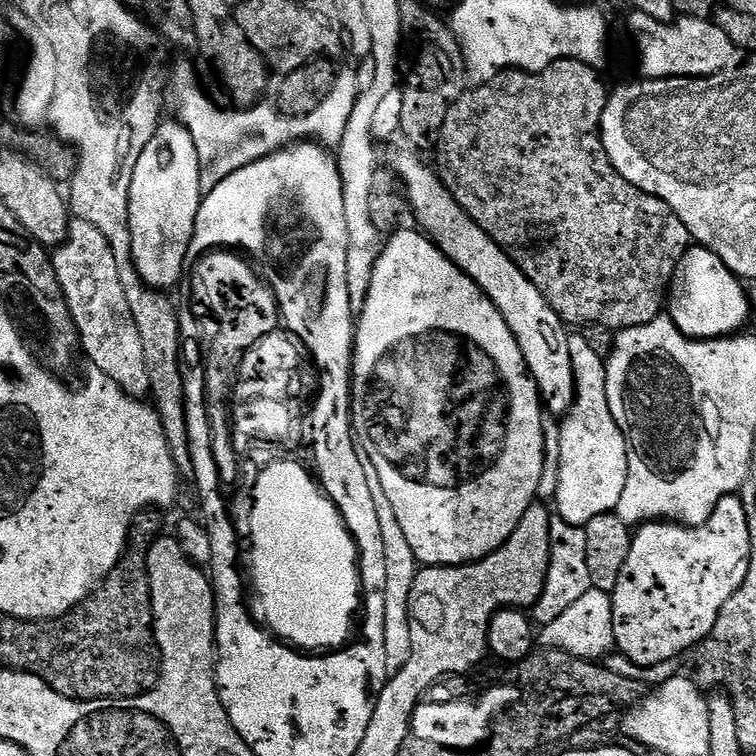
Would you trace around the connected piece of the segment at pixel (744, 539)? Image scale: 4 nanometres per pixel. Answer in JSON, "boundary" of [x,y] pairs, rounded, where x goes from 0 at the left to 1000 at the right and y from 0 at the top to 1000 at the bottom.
{"boundary":[[[970,653],[955,659],[950,669],[939,680],[939,685],[931,693],[923,694],[922,698],[906,698],[902,693],[890,693],[888,690],[858,690],[848,693],[840,700],[833,722],[833,733],[828,733],[828,749],[823,749],[823,759],[817,759],[817,775],[807,786],[810,791],[810,806],[812,807],[812,844],[815,845],[815,857],[819,866],[833,870],[844,881],[870,881],[870,876],[893,873],[903,869],[903,862],[914,864],[922,852],[944,833],[944,823],[960,802],[960,796],[981,775],[981,770],[989,758],[989,739],[992,738],[992,701],[987,690],[987,677],[981,669],[978,655]]]}

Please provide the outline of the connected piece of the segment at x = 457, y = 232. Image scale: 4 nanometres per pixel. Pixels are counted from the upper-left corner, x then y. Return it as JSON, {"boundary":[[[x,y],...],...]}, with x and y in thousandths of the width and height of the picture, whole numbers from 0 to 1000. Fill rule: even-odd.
{"boundary":[[[538,198],[521,216],[521,226],[537,250],[544,284],[550,284],[562,312],[603,349],[648,394],[648,399],[664,415],[669,431],[680,442],[693,470],[698,493],[714,519],[718,538],[737,553],[750,550],[762,533],[762,501],[751,462],[753,440],[741,417],[717,394],[717,389],[696,368],[681,343],[646,311],[606,272],[593,247],[582,238],[575,221],[565,222],[552,202]]]}

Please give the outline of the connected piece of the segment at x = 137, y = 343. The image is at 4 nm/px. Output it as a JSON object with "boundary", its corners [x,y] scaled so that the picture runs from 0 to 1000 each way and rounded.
{"boundary":[[[97,290],[90,298],[90,312],[67,335],[69,356],[77,378],[85,390],[93,421],[106,443],[104,459],[116,470],[118,483],[135,489],[146,505],[151,505],[169,524],[194,525],[198,520],[198,495],[193,489],[193,468],[188,463],[188,444],[175,419],[172,399],[167,399],[167,384],[161,378],[159,353],[151,341],[151,331],[139,311],[112,291]]]}

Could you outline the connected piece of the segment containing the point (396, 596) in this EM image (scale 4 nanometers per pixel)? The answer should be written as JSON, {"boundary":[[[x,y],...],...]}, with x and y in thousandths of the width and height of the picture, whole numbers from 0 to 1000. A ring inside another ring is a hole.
{"boundary":[[[478,602],[476,610],[484,622],[484,638],[489,642],[489,655],[495,664],[495,675],[500,680],[500,696],[505,701],[505,733],[511,733],[511,775],[508,776],[508,843],[511,844],[511,881],[515,890],[521,892],[537,881],[542,870],[542,775],[548,775],[548,765],[553,755],[553,742],[548,728],[542,728],[542,717],[537,717],[537,705],[526,696],[526,684],[521,680],[521,669],[516,669],[516,659],[511,659],[511,647],[500,634],[500,622],[489,611],[489,606]]]}

